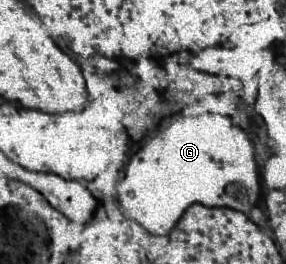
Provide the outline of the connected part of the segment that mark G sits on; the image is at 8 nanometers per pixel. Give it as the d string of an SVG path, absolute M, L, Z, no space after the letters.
M178 117L130 159L126 177L118 185L120 205L124 215L138 221L148 233L168 235L192 203L248 211L240 205L236 189L238 183L256 181L256 169L254 149L248 137L226 117Z

